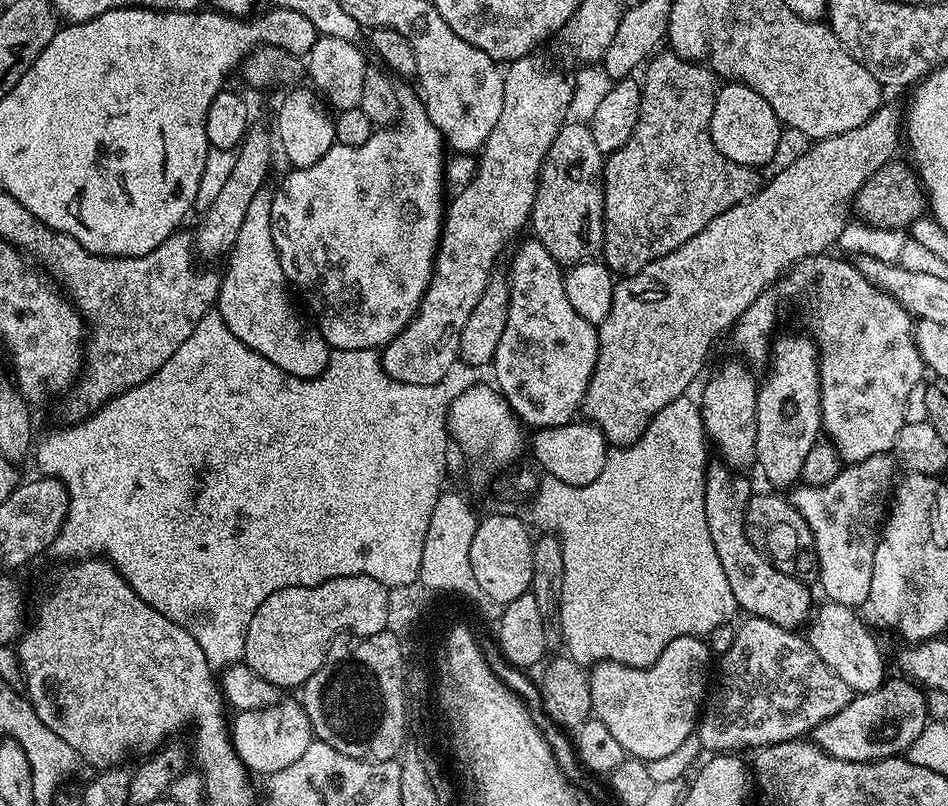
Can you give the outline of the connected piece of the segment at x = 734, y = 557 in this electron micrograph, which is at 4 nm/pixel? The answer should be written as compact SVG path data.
M723 462L709 463L704 474L706 522L710 526L714 550L718 550L718 562L722 562L722 570L726 570L726 582L730 582L730 590L741 613L766 618L783 628L799 629L809 623L814 608L808 593L809 585L790 574L782 574L782 570L775 568L745 536L744 515L754 488L744 476L747 475L743 471L729 468Z

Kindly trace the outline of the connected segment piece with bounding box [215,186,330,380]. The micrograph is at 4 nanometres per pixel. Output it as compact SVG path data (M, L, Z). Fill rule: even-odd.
M268 186L254 194L246 210L246 222L242 222L242 230L238 230L238 238L234 238L232 251L226 257L228 265L220 276L220 293L215 307L238 342L274 362L274 366L288 376L312 380L326 370L330 349L320 329L307 319L304 321L288 297L290 285L284 278L272 233L272 203L275 197L275 191Z

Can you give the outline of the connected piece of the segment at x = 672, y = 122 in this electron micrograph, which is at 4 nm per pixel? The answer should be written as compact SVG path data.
M671 50L653 55L647 61L647 68L648 73L642 76L640 118L635 130L638 142L644 144L640 150L640 164L632 168L624 180L610 180L610 196L604 196L602 256L610 262L611 271L616 274L620 274L624 268L624 256L637 262L664 256L693 238L724 211L752 198L762 187L761 173L757 169L747 168L744 164L726 158L710 138L710 118L716 105L716 92L714 84L713 88L711 84L714 79L712 69L703 63L677 56Z

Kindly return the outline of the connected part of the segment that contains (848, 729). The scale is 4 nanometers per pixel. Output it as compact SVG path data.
M885 679L873 692L853 695L852 700L838 714L826 718L812 729L810 739L823 752L846 762L872 763L907 753L909 746L930 723L928 698L911 679Z

